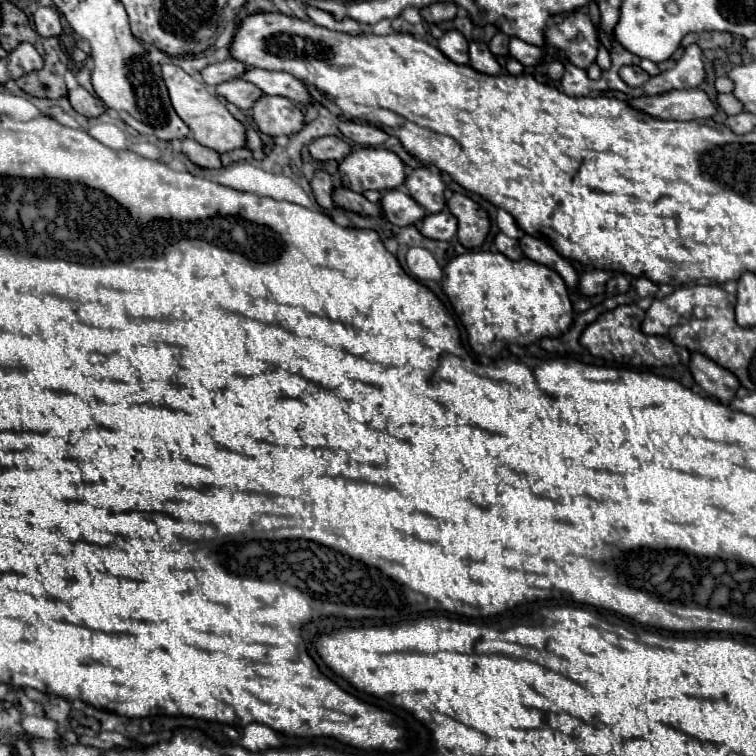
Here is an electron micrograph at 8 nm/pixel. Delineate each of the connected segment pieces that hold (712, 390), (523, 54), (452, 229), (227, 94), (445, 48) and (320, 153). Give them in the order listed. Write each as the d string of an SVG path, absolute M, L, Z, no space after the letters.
M701 352L691 354L689 370L691 370L695 382L709 396L713 396L721 402L729 402L735 396L737 388L739 388L739 380L731 372L727 372L723 366L715 364L707 356L703 356Z
M511 38L509 42L509 52L511 56L515 56L523 66L535 66L543 60L543 50L539 46L527 44L525 40L519 38Z
M447 210L439 214L427 214L419 224L419 232L433 240L451 240L457 232L457 220Z
M241 78L227 80L219 86L215 86L215 96L217 98L225 98L227 102L235 104L241 110L249 110L261 94L263 92L255 84L251 84L247 80L241 80Z
M447 30L441 38L439 38L439 50L453 60L455 64L469 64L469 52L467 52L467 40L463 38L461 32L457 30Z
M321 136L309 144L309 152L315 160L343 160L349 152L349 144L337 136Z

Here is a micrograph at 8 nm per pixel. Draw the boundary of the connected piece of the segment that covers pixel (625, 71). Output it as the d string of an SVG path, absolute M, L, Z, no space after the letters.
M624 66L620 69L619 75L621 79L631 87L643 85L643 82L649 80L651 76L643 71L639 66Z

